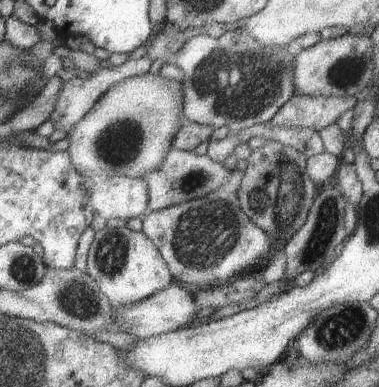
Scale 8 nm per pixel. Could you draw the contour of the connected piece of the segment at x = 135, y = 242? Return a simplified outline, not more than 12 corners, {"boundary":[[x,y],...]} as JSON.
{"boundary":[[143,230],[95,233],[87,272],[113,308],[175,282]]}

